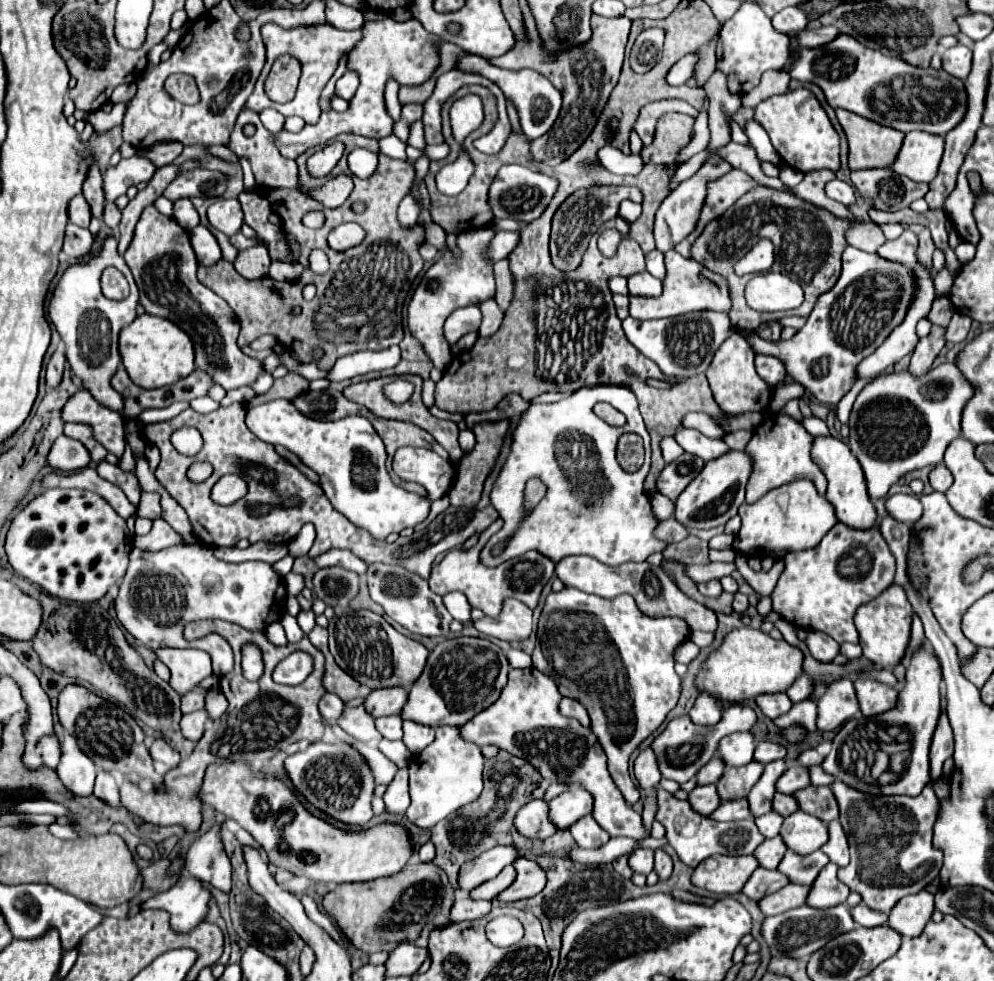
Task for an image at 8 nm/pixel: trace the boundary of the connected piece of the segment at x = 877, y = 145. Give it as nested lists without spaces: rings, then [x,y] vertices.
[[[835,110],[839,124],[843,126],[849,140],[849,168],[885,168],[895,162],[905,134],[875,124],[863,116],[857,116],[847,110]]]

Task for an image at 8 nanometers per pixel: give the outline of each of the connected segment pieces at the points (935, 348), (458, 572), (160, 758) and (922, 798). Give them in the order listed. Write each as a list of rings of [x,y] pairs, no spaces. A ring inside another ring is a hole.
[[[933,326],[929,336],[921,338],[913,356],[911,356],[911,364],[909,364],[909,372],[913,376],[923,376],[925,372],[931,370],[933,360],[937,358],[939,350],[945,346],[945,330],[939,326]]]
[[[499,518],[481,534],[479,542],[469,552],[451,550],[439,564],[433,566],[433,572],[429,578],[429,588],[439,596],[459,590],[467,596],[467,600],[473,608],[483,610],[483,614],[487,614],[487,616],[497,616],[501,612],[501,604],[505,598],[517,598],[517,600],[525,602],[529,608],[535,608],[543,586],[549,582],[549,578],[555,572],[555,562],[551,562],[541,552],[531,550],[529,560],[509,560],[507,566],[497,566],[497,568],[483,566],[479,562],[479,552],[481,552],[483,544],[491,538],[491,534],[495,534],[497,530],[499,530]]]
[[[157,738],[157,740],[151,742],[149,754],[151,754],[156,772],[162,775],[175,768],[179,764],[179,760],[181,760],[179,752],[173,750],[169,744],[165,744],[163,738]]]
[[[943,712],[931,742],[931,784],[927,784],[919,796],[871,796],[839,780],[833,784],[833,794],[841,810],[841,826],[851,848],[851,864],[839,868],[839,880],[861,894],[871,910],[889,912],[903,896],[921,892],[937,878],[943,866],[943,852],[931,842],[933,824],[939,816],[939,798],[933,792],[933,782],[943,776],[943,762],[951,756],[953,732]],[[859,804],[865,810],[859,810]]]

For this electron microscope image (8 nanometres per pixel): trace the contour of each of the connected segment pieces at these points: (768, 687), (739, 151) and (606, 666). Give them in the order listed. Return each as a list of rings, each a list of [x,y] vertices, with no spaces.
[[[745,626],[727,634],[721,648],[703,664],[697,686],[703,692],[711,692],[721,702],[745,702],[759,694],[785,692],[799,674],[803,674],[803,652],[799,648],[793,648],[785,640],[775,640],[763,630]]]
[[[731,142],[729,146],[717,150],[717,156],[731,162],[733,168],[743,168],[749,176],[753,176],[757,182],[763,182],[765,186],[769,188],[775,188],[775,190],[787,190],[781,180],[777,178],[767,178],[763,172],[761,172],[761,166],[759,166],[759,158],[755,156],[755,148],[751,144],[743,146],[743,144],[735,144]]]
[[[563,588],[545,600],[533,666],[551,676],[563,696],[587,708],[591,730],[607,754],[609,774],[629,804],[639,800],[639,790],[629,778],[627,760],[679,702],[681,678],[675,672],[673,652],[687,638],[685,620],[649,618],[627,594],[605,600],[577,588]]]

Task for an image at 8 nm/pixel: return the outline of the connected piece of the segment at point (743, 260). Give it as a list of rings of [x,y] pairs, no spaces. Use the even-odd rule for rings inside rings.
[[[759,240],[745,256],[739,258],[735,264],[735,272],[741,274],[757,274],[767,272],[775,262],[775,248],[769,240]]]

